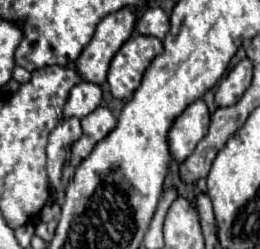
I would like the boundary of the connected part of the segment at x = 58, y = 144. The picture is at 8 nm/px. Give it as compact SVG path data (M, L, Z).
M79 119L65 121L65 125L57 125L47 143L47 173L49 173L49 183L57 191L57 199L63 199L65 191L61 189L61 169L67 161L67 151L71 151L73 141L81 137L81 123Z

